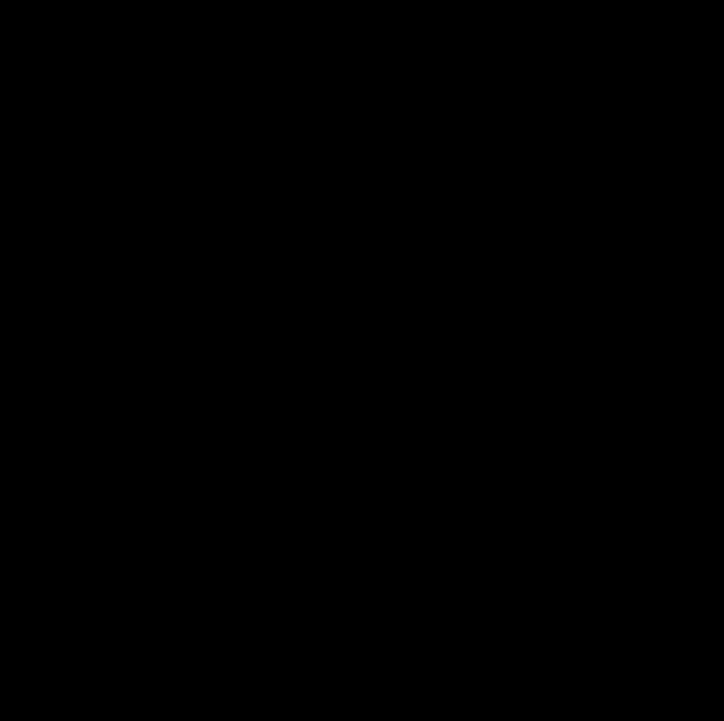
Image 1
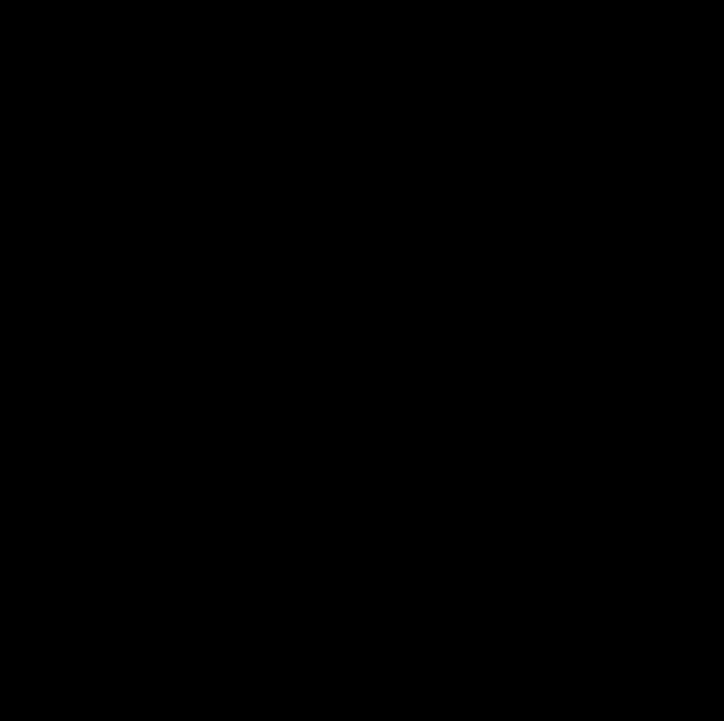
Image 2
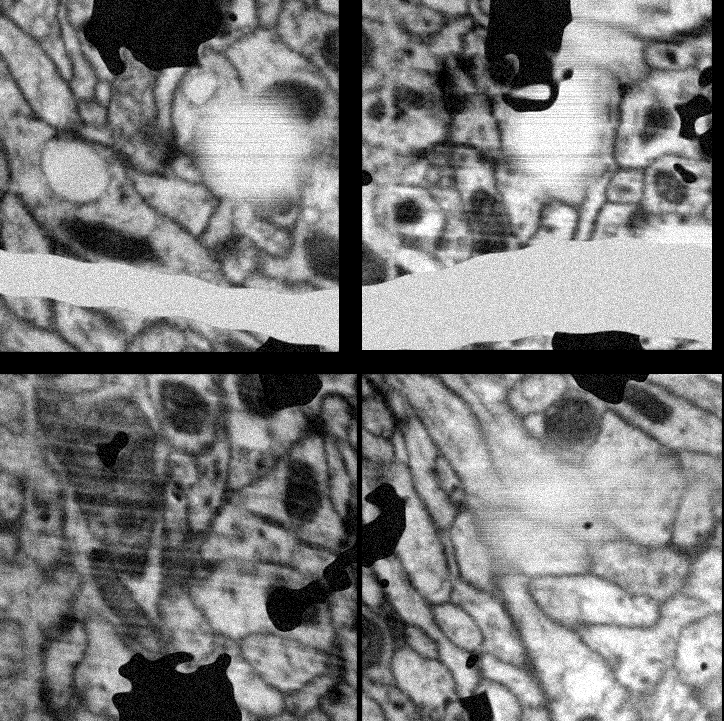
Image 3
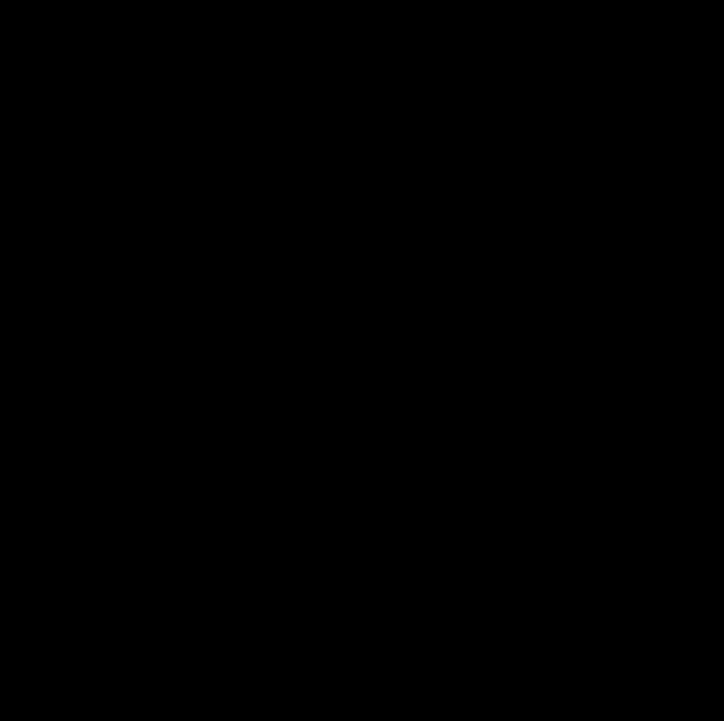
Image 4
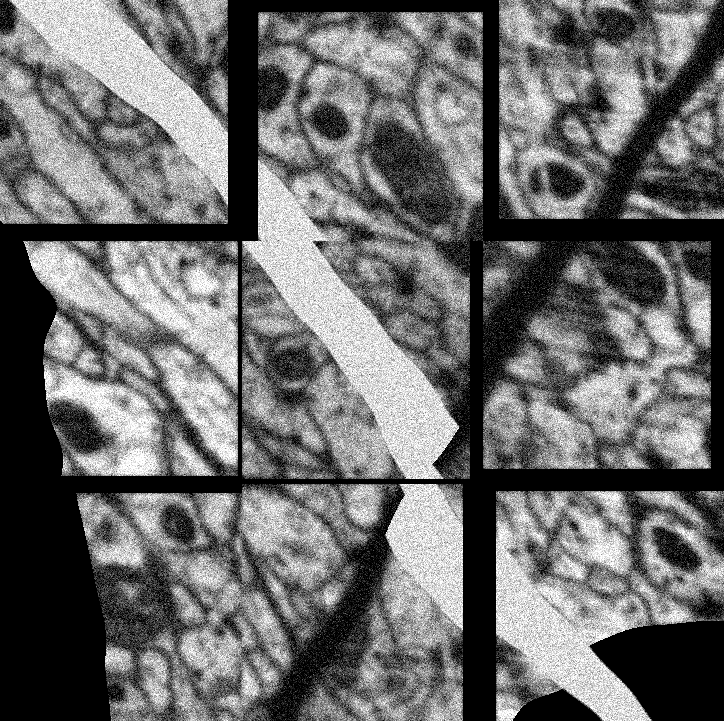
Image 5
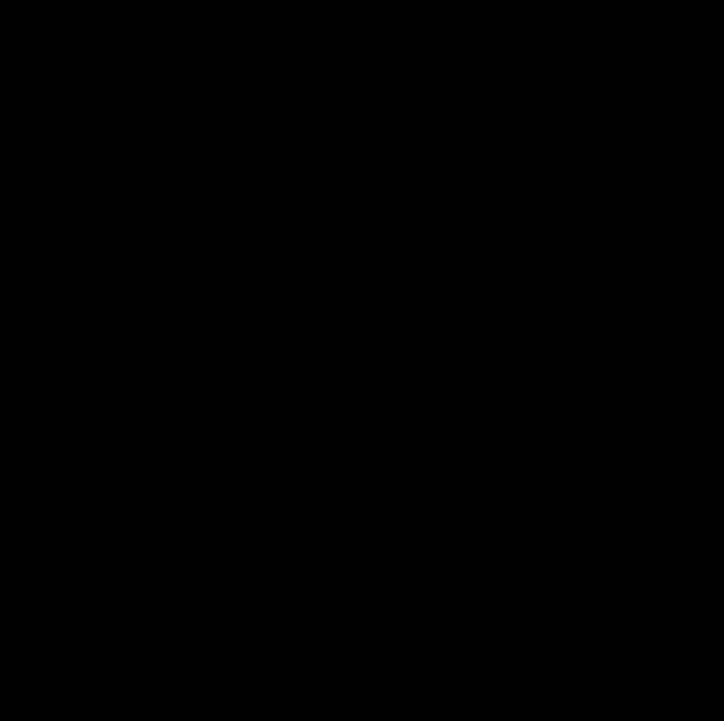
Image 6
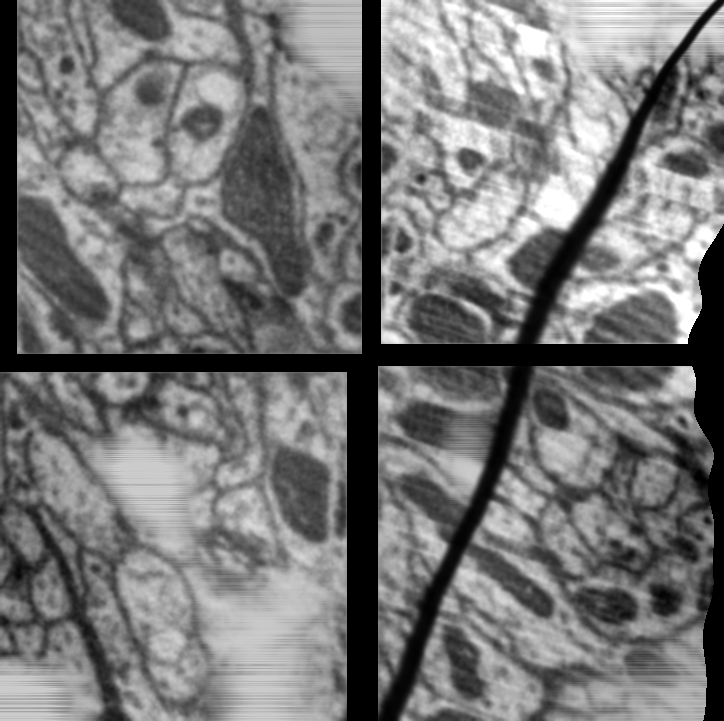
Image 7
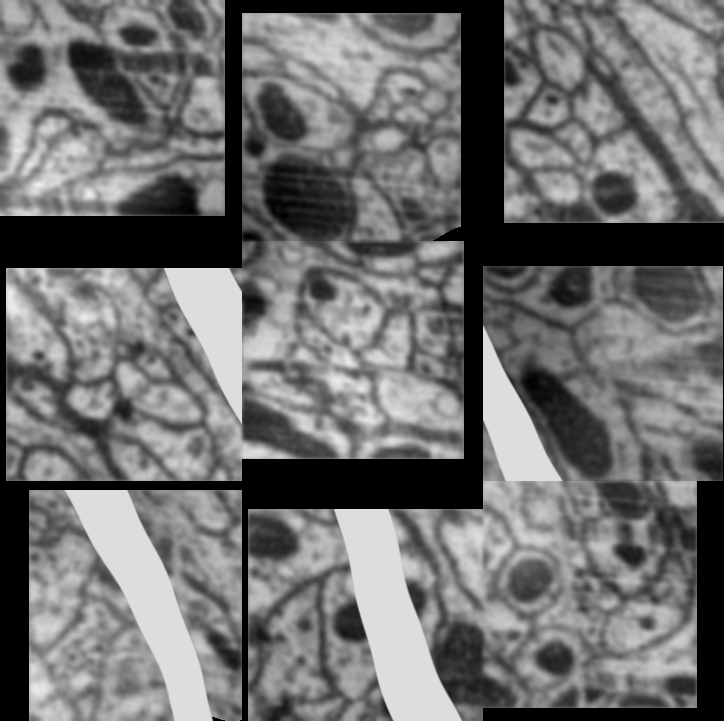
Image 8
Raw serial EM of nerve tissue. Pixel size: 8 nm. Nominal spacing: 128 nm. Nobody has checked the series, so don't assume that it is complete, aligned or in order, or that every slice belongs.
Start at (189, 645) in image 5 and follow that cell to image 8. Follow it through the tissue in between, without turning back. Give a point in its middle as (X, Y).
(533, 150)

